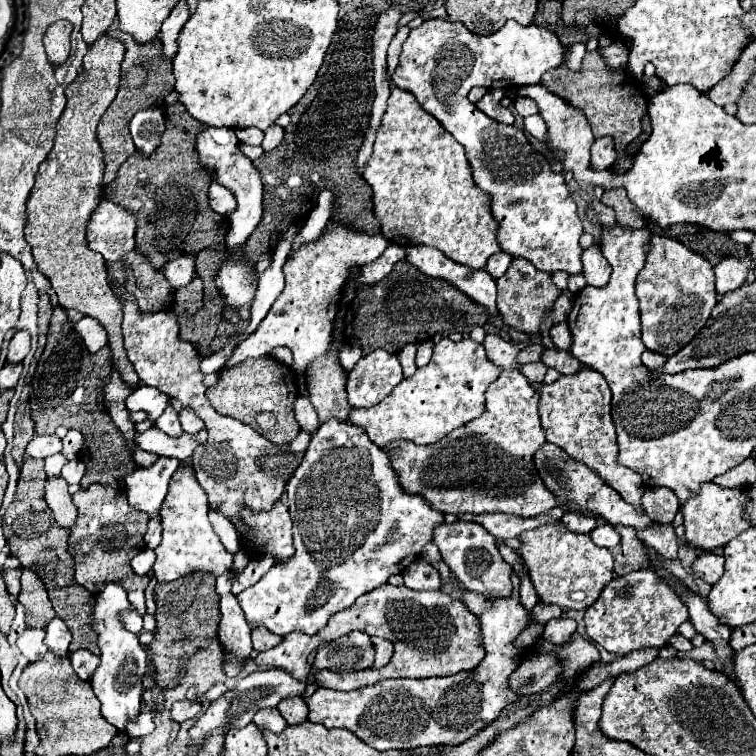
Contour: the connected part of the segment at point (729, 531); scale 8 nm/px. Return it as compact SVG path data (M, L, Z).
M706 483L700 489L700 495L694 495L682 505L684 513L684 527L688 535L688 543L704 549L704 551L716 551L718 547L722 549L730 539L740 535L744 529L750 527L748 521L744 521L742 511L746 505L746 489L722 489L716 483Z

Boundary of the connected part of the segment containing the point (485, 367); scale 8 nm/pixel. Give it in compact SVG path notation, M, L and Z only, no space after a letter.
M469 336L454 342L448 337L434 345L432 361L404 379L386 399L370 409L354 409L350 421L366 429L368 437L384 449L392 441L432 445L484 413L484 391L500 377L500 367L487 359L483 345Z

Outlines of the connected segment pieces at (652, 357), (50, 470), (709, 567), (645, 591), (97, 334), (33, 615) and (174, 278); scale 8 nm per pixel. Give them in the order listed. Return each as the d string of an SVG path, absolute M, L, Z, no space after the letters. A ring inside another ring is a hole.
M644 351L644 353L642 353L642 363L644 363L648 369L658 369L658 367L664 365L664 361L666 361L666 357L660 355L660 353L654 353L654 351Z
M58 453L58 455L52 455L52 457L48 457L46 459L46 475L48 477L58 477L60 475L60 471L62 471L62 467L68 463L68 459L62 455L62 453Z
M698 553L696 561L692 563L694 575L702 577L708 585L714 585L724 573L724 557L718 553Z
M642 569L612 579L604 587L598 601L584 613L588 637L618 657L630 653L632 649L664 647L680 623L688 619L688 609L680 601L680 595L652 569Z
M82 317L76 325L74 325L74 329L80 333L80 337L82 337L82 341L84 341L84 345L86 345L86 349L90 351L90 353L96 353L96 351L100 351L102 347L106 347L106 331L104 331L104 327L102 325L98 325L98 321L96 319L92 319L92 317Z
M22 569L22 579L20 581L22 581L22 591L18 595L18 601L26 609L28 627L46 627L48 621L52 621L52 617L56 613L52 609L52 603L48 599L44 583L30 569Z
M182 255L174 261L168 261L164 267L162 267L162 273L166 275L166 279L172 283L172 287L184 287L192 281L194 277L194 257L188 257L188 255Z

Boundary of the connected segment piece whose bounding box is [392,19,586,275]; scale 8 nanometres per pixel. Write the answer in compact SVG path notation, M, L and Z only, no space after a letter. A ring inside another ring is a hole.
M428 19L410 31L392 77L398 89L410 91L424 111L434 115L464 147L476 187L490 197L490 211L498 223L500 249L512 257L528 259L536 269L550 275L556 271L570 275L582 273L582 247L578 239L584 231L564 175L554 173L550 161L534 151L524 129L498 123L478 111L468 101L468 91L476 85L494 89L540 83L542 73L564 63L564 53L568 53L568 67L580 69L586 45L576 43L564 49L548 29L538 25L524 27L516 21L508 21L500 31L480 37L470 33L462 23Z

